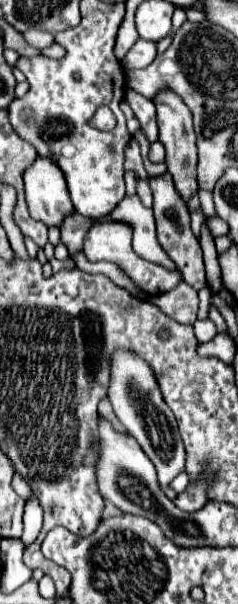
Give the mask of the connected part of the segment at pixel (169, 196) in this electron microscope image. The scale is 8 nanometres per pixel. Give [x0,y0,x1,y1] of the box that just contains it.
[149,172,205,290]

